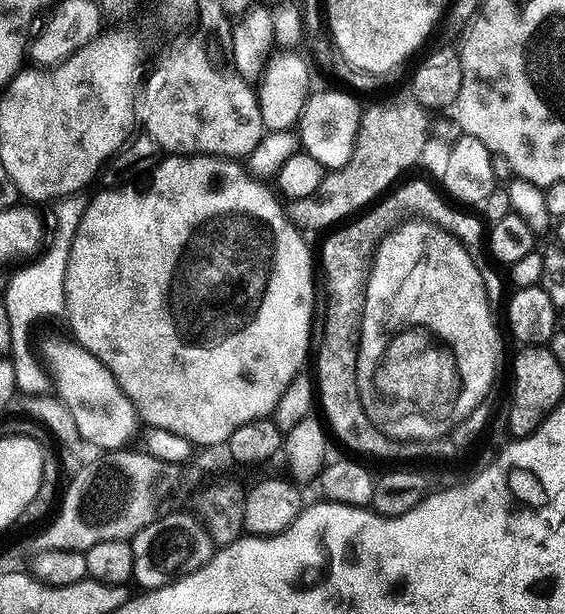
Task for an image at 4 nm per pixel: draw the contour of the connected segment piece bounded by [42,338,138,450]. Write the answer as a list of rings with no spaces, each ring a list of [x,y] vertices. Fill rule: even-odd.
[[[71,338],[48,340],[44,344],[42,360],[50,377],[55,395],[73,415],[78,434],[93,449],[120,450],[135,432],[138,417],[136,407],[118,386],[114,374],[98,362],[82,345]]]

